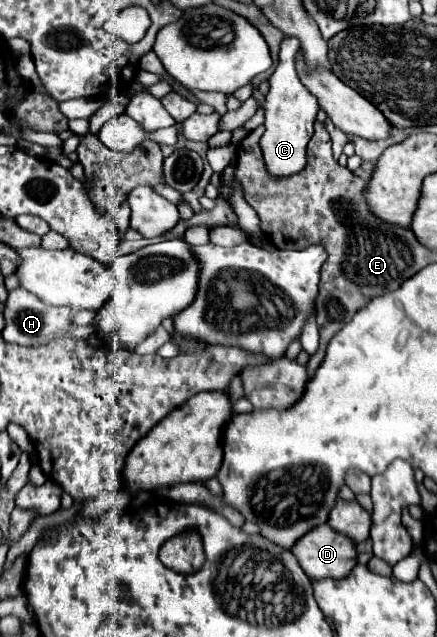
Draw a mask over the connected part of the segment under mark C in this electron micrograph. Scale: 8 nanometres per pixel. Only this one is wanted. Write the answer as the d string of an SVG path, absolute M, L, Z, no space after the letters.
M285 37L281 43L281 53L279 53L279 65L275 73L269 79L269 93L265 95L265 133L259 141L261 151L263 151L263 161L267 167L267 173L275 179L289 177L295 173L301 173L307 165L307 143L313 135L313 123L319 111L317 97L303 87L299 81L297 69L295 69L295 55L299 51L299 41L295 37Z

